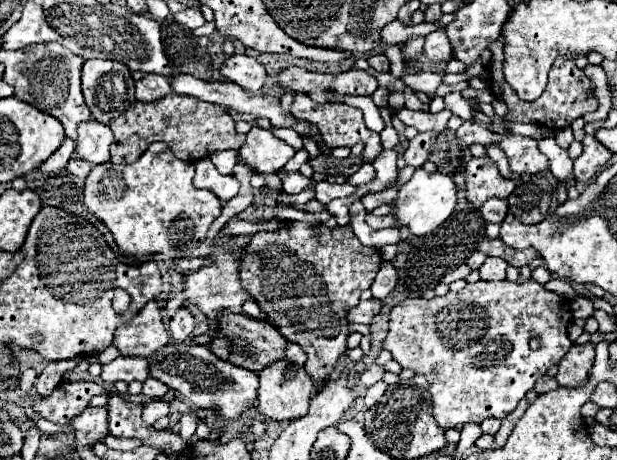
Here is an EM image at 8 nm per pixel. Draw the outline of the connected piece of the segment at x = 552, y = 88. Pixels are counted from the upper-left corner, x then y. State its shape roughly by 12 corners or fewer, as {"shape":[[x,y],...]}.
{"shape":[[503,40],[489,46],[489,90],[507,122],[567,128],[599,102],[573,60],[559,56],[547,88],[523,102],[503,78]]}

